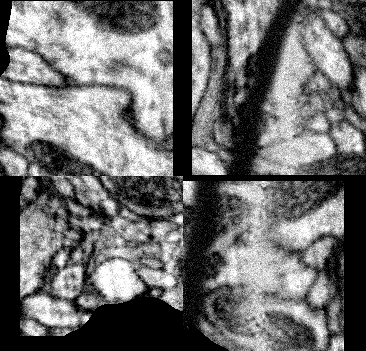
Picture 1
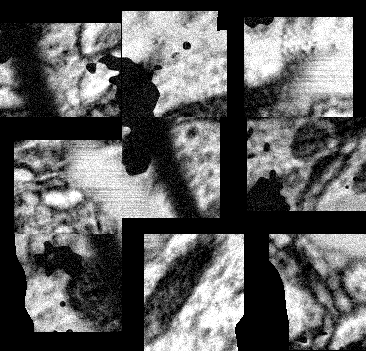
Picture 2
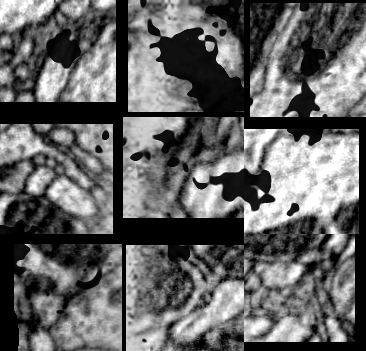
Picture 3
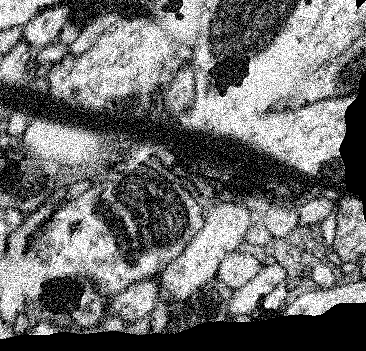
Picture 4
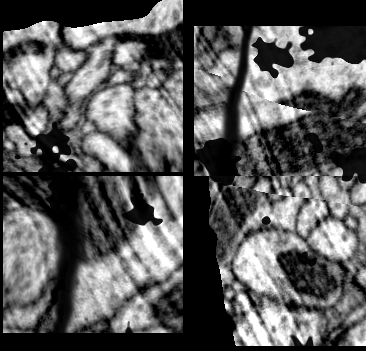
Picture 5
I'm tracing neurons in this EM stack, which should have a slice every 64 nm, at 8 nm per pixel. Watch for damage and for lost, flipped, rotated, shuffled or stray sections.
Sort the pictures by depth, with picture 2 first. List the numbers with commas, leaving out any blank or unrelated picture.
2, 1, 3, 4, 5

